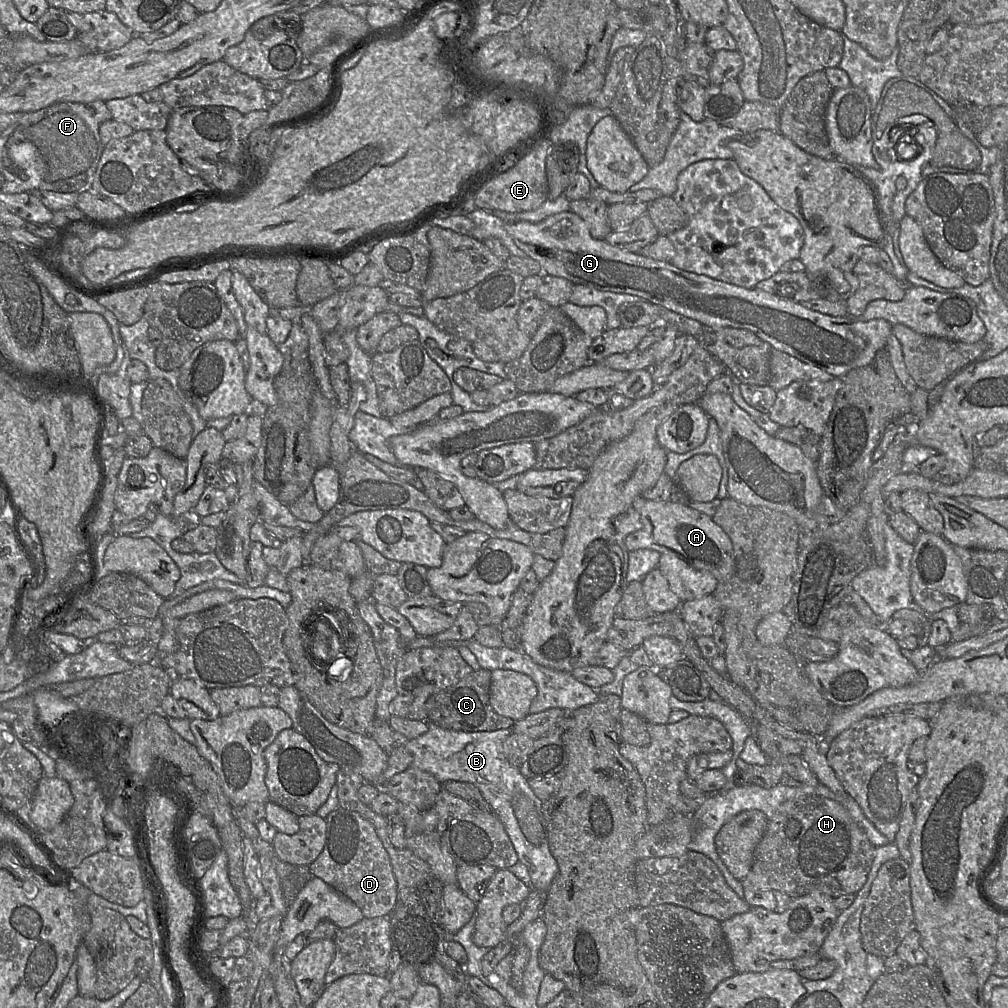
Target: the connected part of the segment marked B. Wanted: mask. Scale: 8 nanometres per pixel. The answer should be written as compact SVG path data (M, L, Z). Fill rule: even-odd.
M428 722L426 733L399 746L404 746L412 754L413 762L410 767L432 774L440 783L453 780L475 785L491 806L491 810L502 822L518 855L519 862L527 867L531 879L530 888L547 892L558 873L558 865L549 848L548 828L542 810L543 801L535 795L529 785L529 780L521 774L519 768L512 766L503 756L502 745L511 732L512 728L479 732L456 731Z

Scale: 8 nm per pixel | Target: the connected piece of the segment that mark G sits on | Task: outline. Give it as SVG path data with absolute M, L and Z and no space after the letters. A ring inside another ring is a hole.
M570 211L551 215L538 223L505 222L505 229L516 246L541 265L543 273L600 291L639 296L697 320L704 328L749 330L773 349L814 365L833 377L842 378L852 369L870 364L876 353L885 349L893 332L893 325L884 319L862 321L849 315L833 317L756 287L747 289L681 270L670 262L619 249L605 240L593 238L586 222Z

